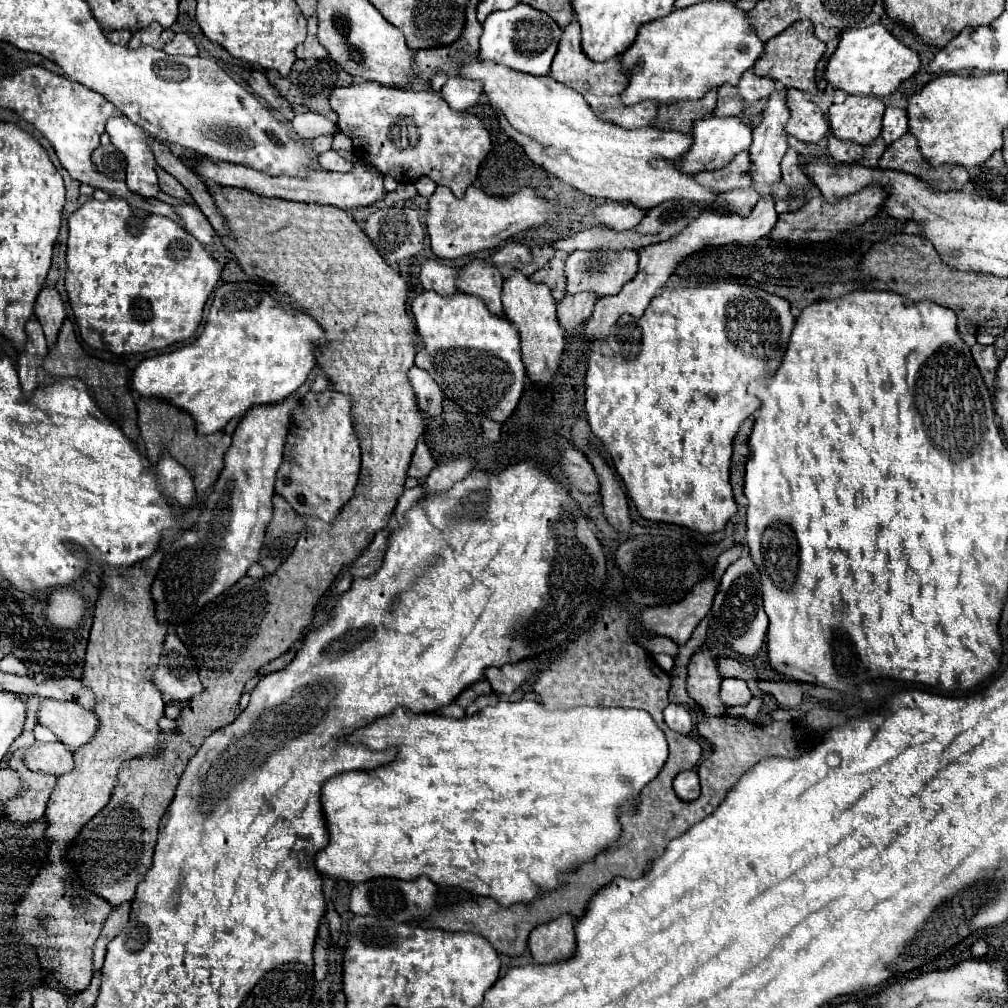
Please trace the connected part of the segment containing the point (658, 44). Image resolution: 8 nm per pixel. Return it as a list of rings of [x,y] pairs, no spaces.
[[[734,1],[720,3],[696,3],[692,7],[672,11],[670,15],[646,23],[640,27],[638,37],[630,49],[620,55],[622,73],[628,77],[628,87],[620,95],[624,105],[636,105],[640,101],[652,99],[658,103],[672,105],[684,99],[700,99],[708,89],[722,85],[738,85],[744,71],[748,71],[756,59],[764,53],[764,43],[756,37],[746,13],[738,11]]]

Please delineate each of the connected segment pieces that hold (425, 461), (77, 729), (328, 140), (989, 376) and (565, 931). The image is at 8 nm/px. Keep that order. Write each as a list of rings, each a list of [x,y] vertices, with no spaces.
[[[418,443],[416,449],[414,449],[414,455],[412,455],[412,463],[410,463],[410,469],[408,469],[408,477],[416,477],[416,479],[426,479],[428,473],[436,467],[436,461],[434,457],[430,455],[426,443]]]
[[[52,699],[40,703],[38,723],[48,727],[70,751],[86,745],[98,729],[96,713],[82,709],[74,703],[62,703]]]
[[[322,135],[322,137],[316,137],[316,139],[310,143],[310,149],[312,149],[316,155],[320,155],[320,153],[328,151],[330,147],[332,147],[332,137],[330,137],[330,135]]]
[[[974,345],[972,349],[972,357],[986,381],[986,385],[994,385],[994,379],[996,379],[996,369],[998,369],[998,359],[996,359],[996,353],[994,353],[994,345]]]
[[[562,915],[550,923],[538,925],[530,933],[530,953],[534,961],[552,963],[552,961],[566,961],[576,953],[576,935],[574,935],[576,919],[570,915]]]

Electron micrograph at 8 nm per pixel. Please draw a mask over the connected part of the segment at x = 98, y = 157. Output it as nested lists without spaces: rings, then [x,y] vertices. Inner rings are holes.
[[[106,145],[106,147],[98,147],[92,153],[92,163],[96,165],[96,169],[112,179],[124,179],[126,175],[126,161],[124,155],[114,147],[114,145]]]

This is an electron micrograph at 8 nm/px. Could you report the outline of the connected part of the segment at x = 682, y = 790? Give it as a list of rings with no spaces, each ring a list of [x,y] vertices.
[[[694,769],[682,771],[674,779],[674,791],[682,801],[694,801],[700,795],[700,781]]]

